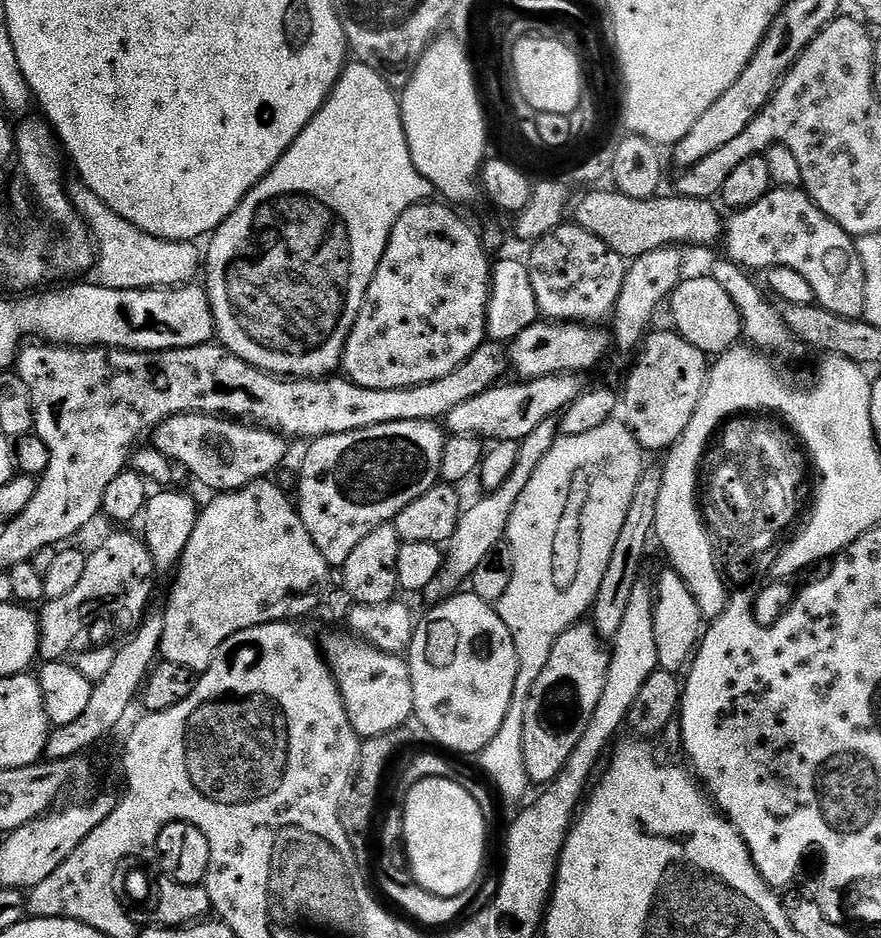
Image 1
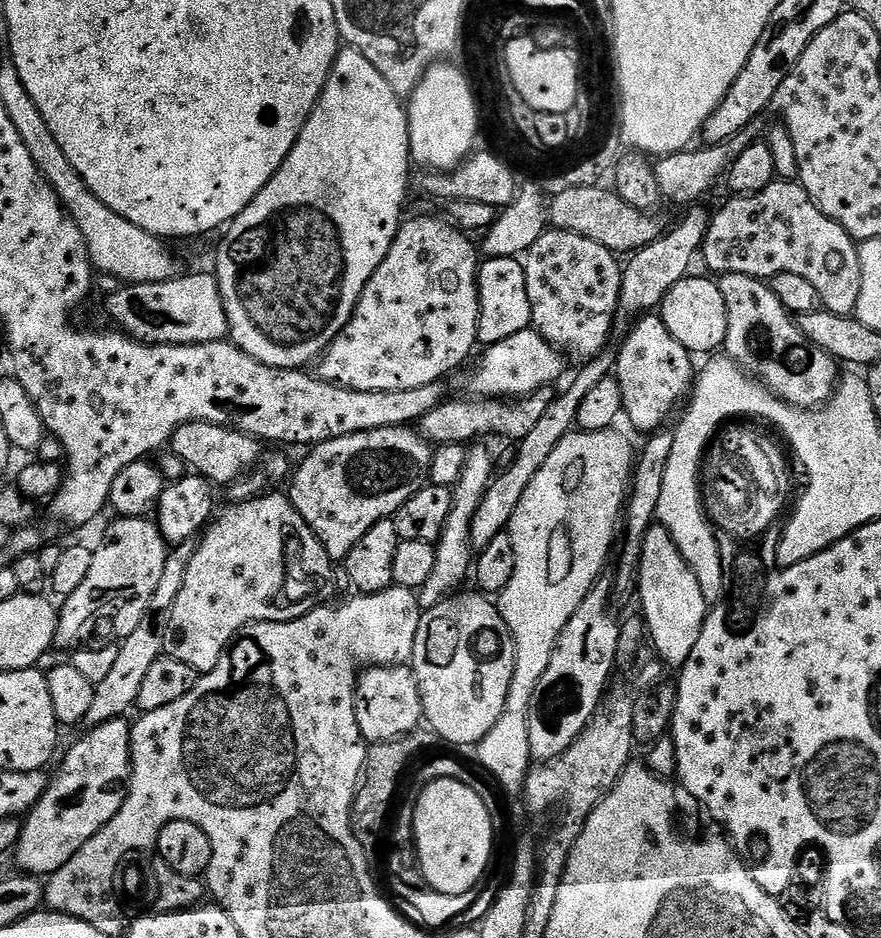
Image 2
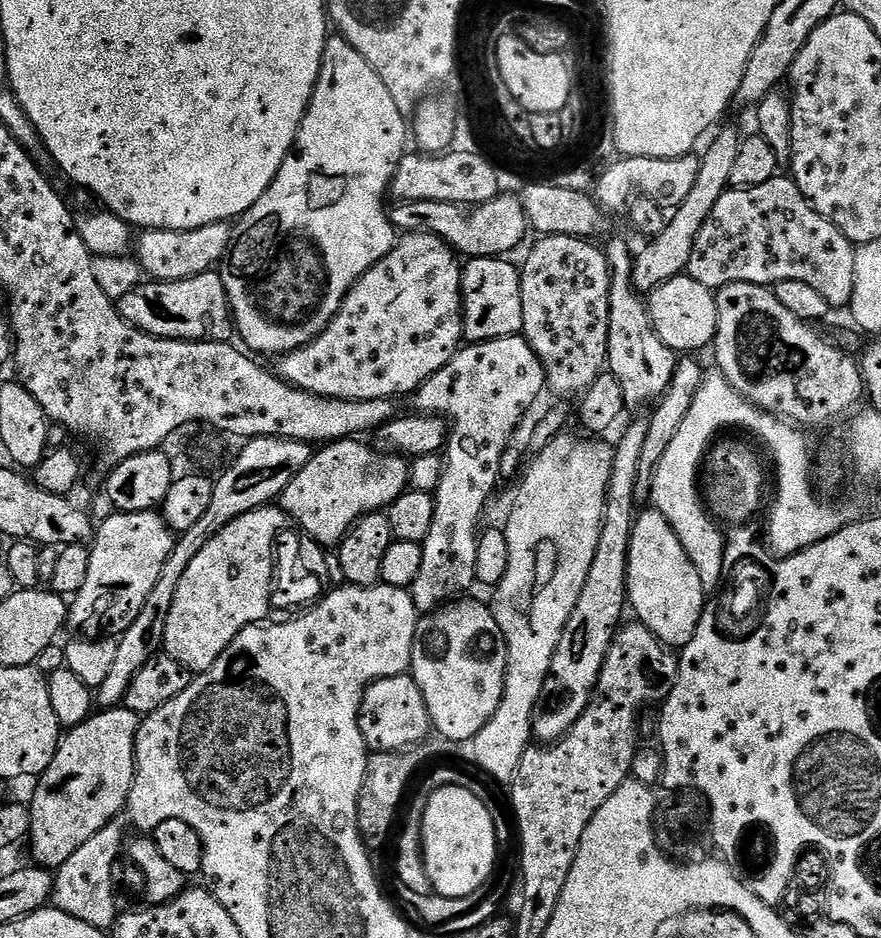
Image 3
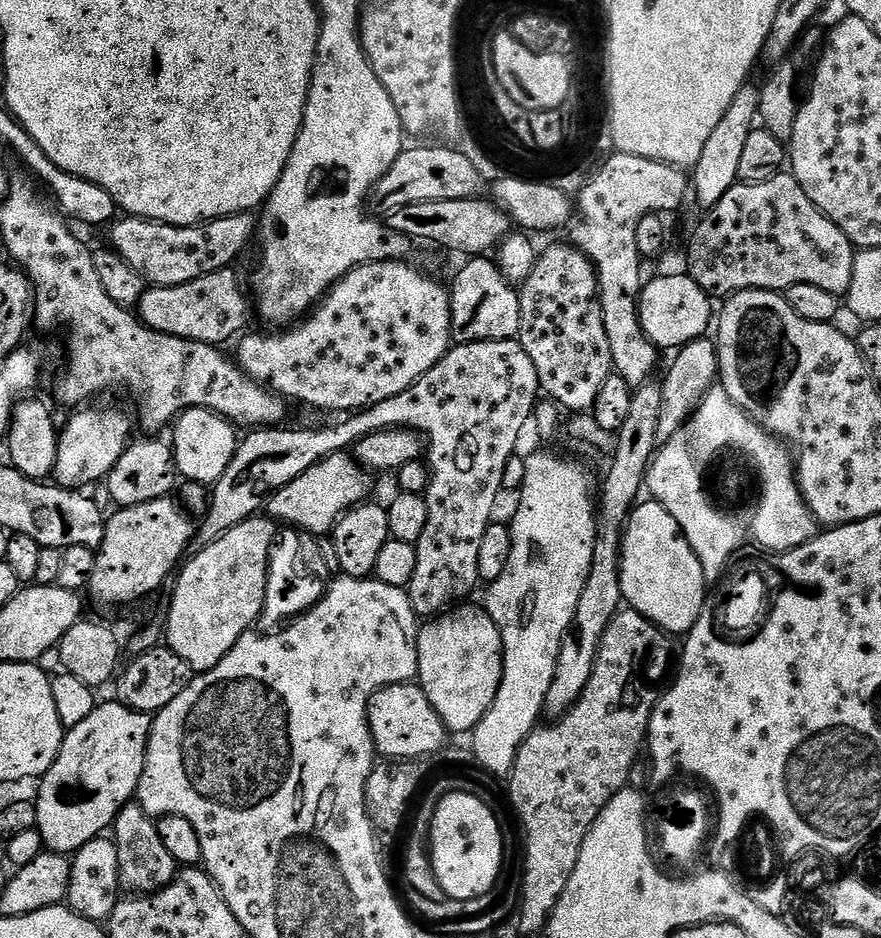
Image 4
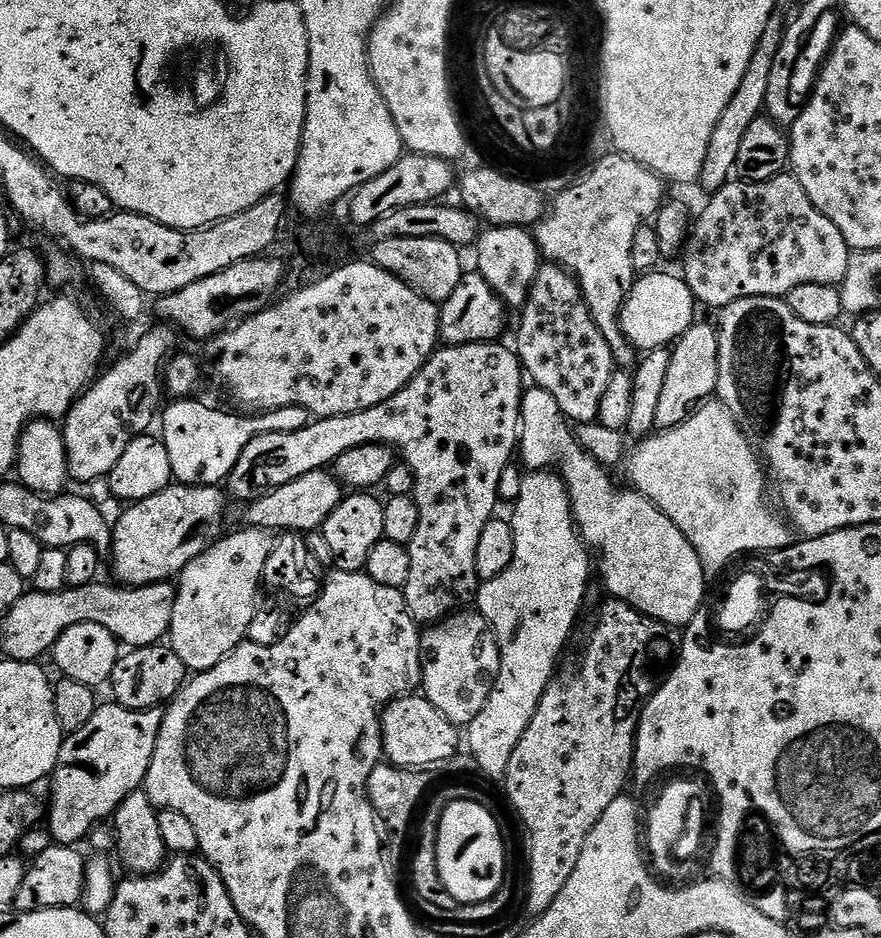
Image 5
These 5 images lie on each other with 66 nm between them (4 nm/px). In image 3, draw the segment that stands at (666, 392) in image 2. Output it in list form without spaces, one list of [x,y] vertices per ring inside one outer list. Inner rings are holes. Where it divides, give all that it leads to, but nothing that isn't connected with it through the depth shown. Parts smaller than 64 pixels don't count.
[[[612,240],[606,244],[608,265],[612,268],[610,286],[610,334],[608,335],[607,371],[618,378],[622,385],[622,398],[629,409],[640,408],[643,404],[652,406],[659,401],[676,373],[678,353],[658,334],[652,325],[645,297],[632,285],[633,253],[628,253],[624,240]]]

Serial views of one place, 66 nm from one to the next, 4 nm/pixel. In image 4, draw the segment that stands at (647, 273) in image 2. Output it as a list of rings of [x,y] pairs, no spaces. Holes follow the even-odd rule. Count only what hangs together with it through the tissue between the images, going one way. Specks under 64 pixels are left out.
[[[749,82],[734,94],[734,102],[730,102],[730,110],[722,114],[722,122],[714,126],[706,146],[702,146],[702,158],[698,158],[695,168],[690,172],[690,192],[701,204],[701,209],[712,208],[722,202],[722,194],[730,190],[738,182],[738,165],[742,159],[742,149],[746,146],[746,138],[750,138],[752,129],[760,115],[760,89]]]

